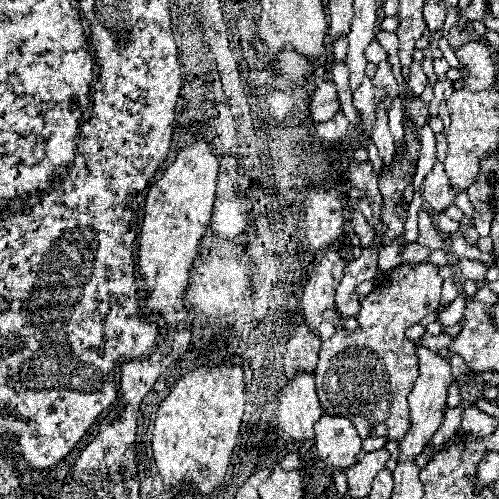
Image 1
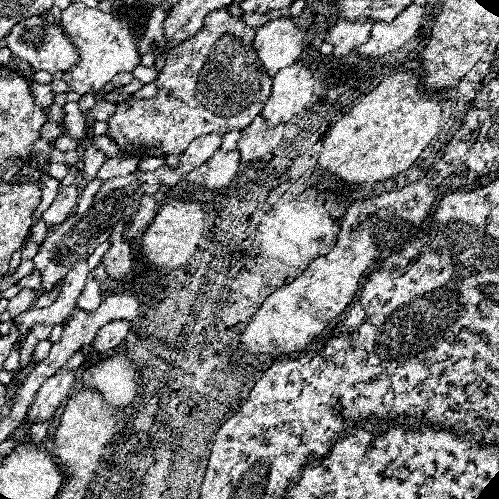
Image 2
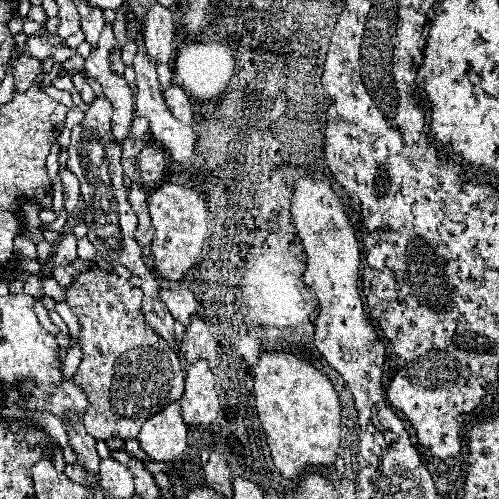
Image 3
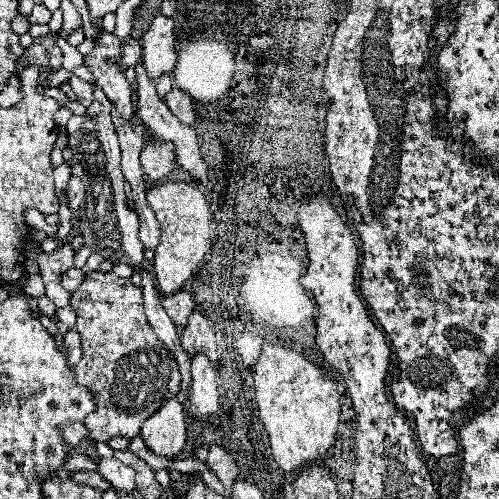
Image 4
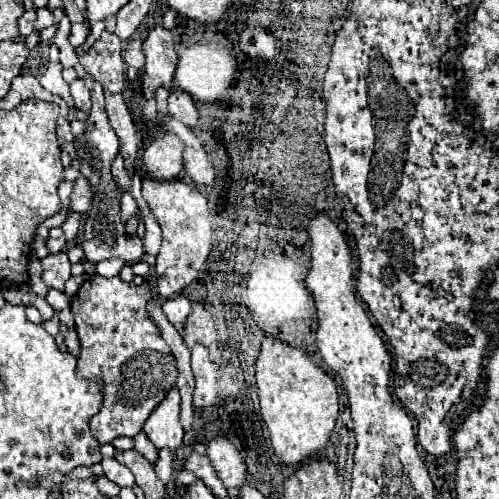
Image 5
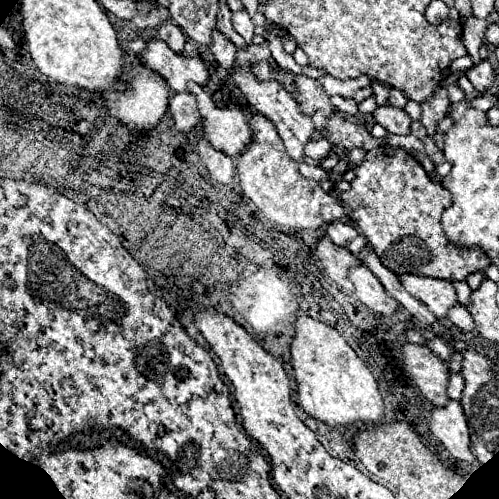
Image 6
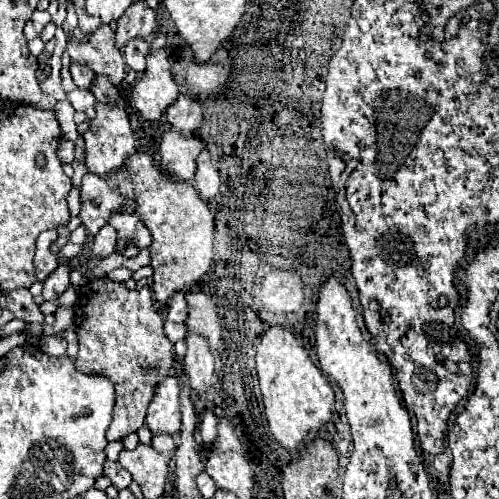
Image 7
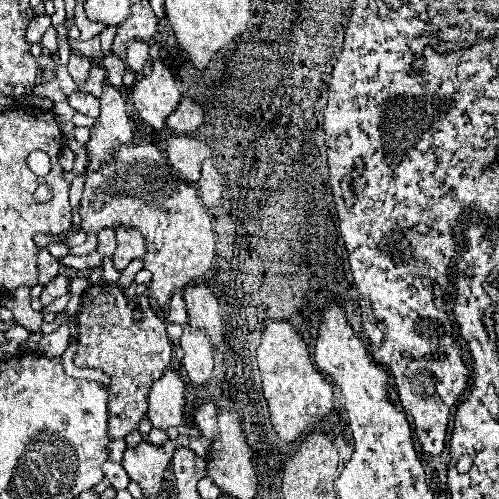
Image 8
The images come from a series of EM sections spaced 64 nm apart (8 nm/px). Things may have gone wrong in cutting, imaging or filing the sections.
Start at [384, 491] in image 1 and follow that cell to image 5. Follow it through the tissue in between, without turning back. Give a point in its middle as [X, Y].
[113, 471]

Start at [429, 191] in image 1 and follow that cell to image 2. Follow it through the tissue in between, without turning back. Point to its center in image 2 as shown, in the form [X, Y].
[59, 210]

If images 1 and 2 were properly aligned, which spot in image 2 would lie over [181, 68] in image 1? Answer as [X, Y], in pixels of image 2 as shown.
[211, 439]

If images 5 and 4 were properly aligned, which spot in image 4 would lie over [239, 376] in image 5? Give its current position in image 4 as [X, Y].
[239, 376]

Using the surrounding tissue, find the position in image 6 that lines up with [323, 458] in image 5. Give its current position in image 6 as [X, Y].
[362, 440]

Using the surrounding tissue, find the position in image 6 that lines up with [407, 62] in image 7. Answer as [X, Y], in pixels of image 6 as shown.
[4, 251]

